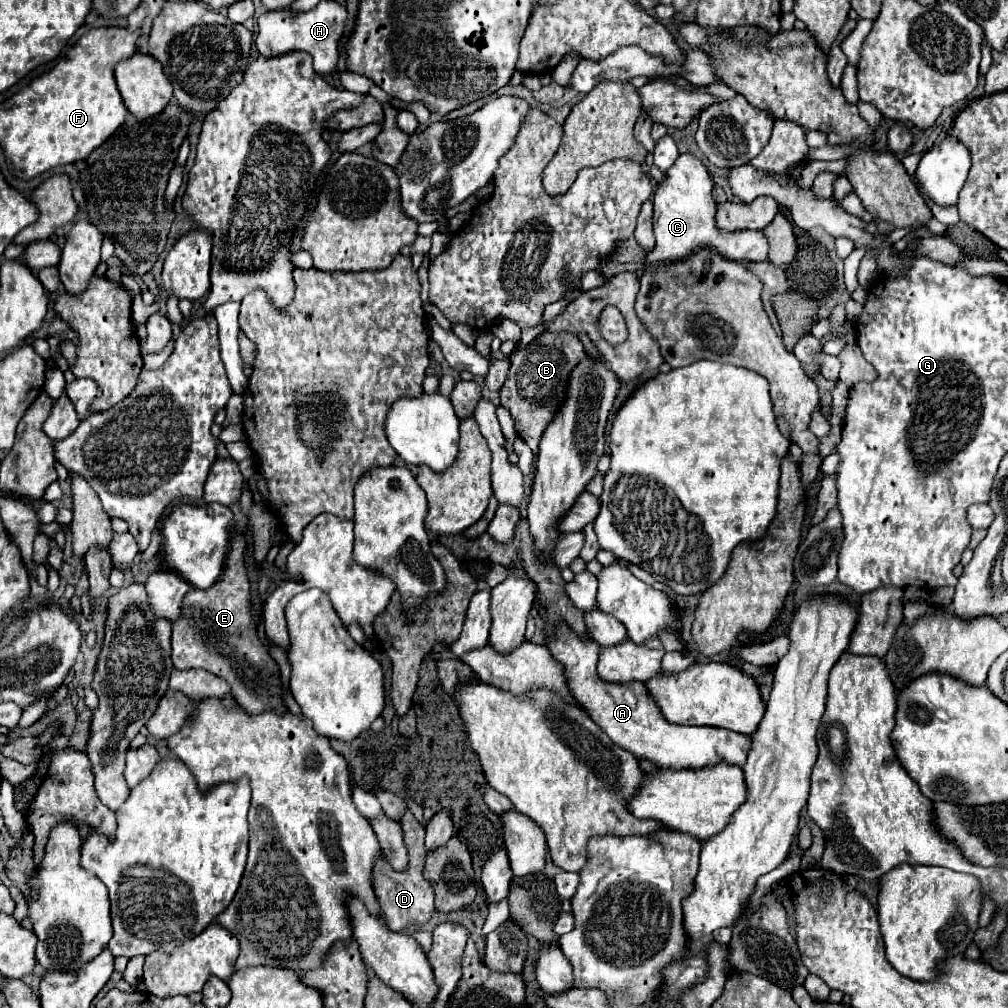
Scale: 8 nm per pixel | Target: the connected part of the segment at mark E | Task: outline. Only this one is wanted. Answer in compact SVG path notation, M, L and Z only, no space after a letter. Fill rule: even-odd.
M234 536L224 574L208 590L190 588L186 594L182 616L172 624L172 664L178 670L204 668L218 674L230 684L238 706L248 714L272 710L282 714L288 712L288 708L280 690L280 668L256 636L256 626L250 614L250 584L242 558L244 548L244 538Z

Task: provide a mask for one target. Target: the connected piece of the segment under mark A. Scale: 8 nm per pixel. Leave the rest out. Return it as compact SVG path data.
M560 626L556 638L548 642L552 656L564 664L568 684L574 698L586 708L590 718L612 738L614 744L632 752L638 760L650 760L660 768L686 770L686 768L706 768L718 762L732 766L744 766L750 750L750 736L738 732L714 728L714 726L678 726L670 724L660 708L648 694L644 682L610 684L600 680L596 674L600 646L590 642L580 642L572 630Z

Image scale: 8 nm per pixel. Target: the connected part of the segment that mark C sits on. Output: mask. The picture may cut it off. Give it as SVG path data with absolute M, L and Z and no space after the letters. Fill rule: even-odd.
M680 154L672 168L666 170L666 180L654 192L654 236L656 246L646 254L644 266L660 266L684 260L700 248L714 248L720 256L734 262L768 260L768 242L760 230L724 232L716 224L716 202L712 198L712 178L706 166L692 154Z

